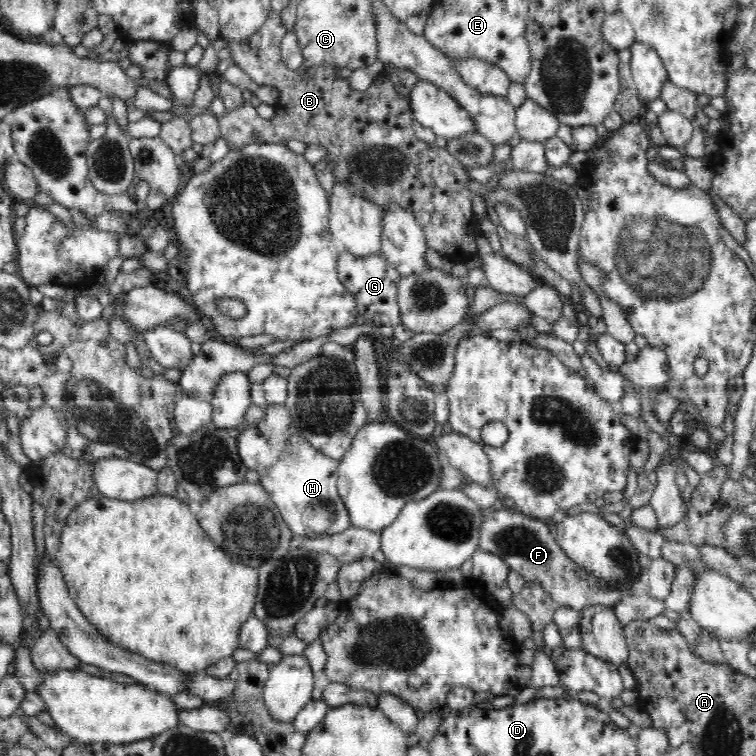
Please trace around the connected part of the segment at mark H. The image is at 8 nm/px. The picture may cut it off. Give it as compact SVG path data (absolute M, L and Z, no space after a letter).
M268 404L261 422L241 430L237 449L245 467L259 471L259 484L269 493L272 503L294 535L314 539L322 535L338 534L353 527L346 506L337 492L339 461L325 456L298 432L285 404Z

